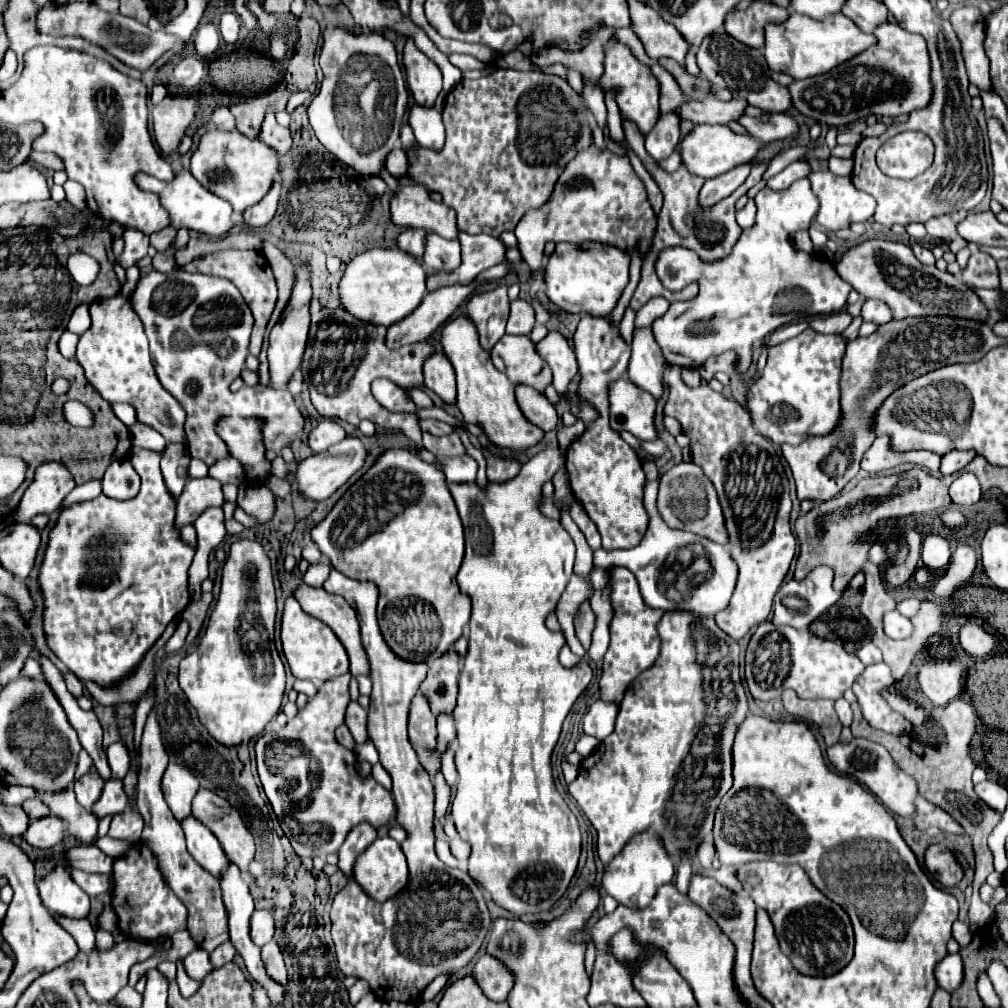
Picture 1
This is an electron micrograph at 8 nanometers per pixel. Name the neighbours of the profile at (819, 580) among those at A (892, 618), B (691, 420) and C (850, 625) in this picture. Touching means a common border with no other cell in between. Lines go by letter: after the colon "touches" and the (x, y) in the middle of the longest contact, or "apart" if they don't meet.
A: apart
B: touches (779, 586)
C: touches (823, 612)

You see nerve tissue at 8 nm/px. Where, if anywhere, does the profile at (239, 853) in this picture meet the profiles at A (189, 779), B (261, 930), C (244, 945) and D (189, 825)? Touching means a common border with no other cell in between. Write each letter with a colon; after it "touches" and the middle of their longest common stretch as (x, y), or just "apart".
A: touches (192, 799)
B: apart
C: touches (239, 868)
D: touches (214, 835)

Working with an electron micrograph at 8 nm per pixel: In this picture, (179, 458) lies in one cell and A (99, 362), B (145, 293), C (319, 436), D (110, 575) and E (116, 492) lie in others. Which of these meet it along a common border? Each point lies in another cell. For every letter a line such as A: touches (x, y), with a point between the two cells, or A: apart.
A: touches (176, 442)
B: touches (187, 450)
C: apart
D: touches (163, 478)
E: apart

